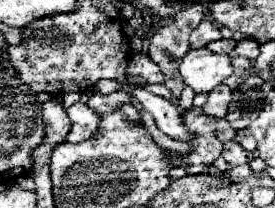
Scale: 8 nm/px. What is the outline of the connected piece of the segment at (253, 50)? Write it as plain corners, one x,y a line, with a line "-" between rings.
241,39
237,47
231,51
231,57
239,57
239,55
253,61
259,55
259,43
255,39

